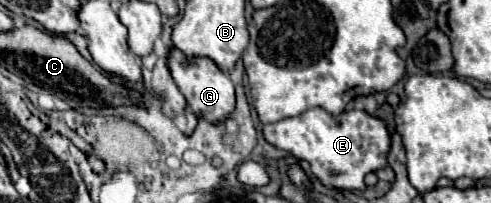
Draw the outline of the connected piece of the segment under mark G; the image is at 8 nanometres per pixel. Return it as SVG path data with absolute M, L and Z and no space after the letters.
M171 50L169 56L169 70L179 86L181 94L187 100L189 110L197 116L203 118L209 124L217 124L229 118L229 114L235 110L235 88L233 82L229 80L227 74L223 74L209 58L187 58L179 50Z

